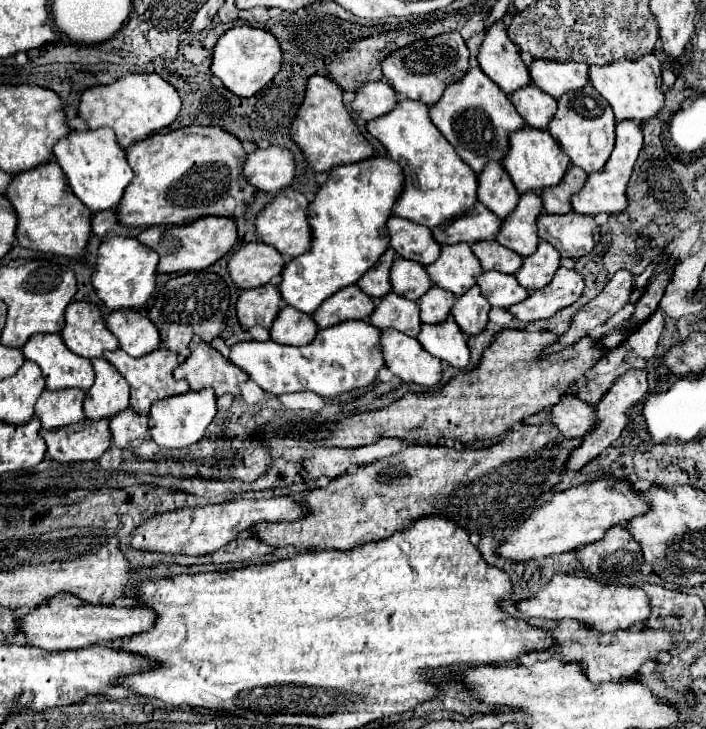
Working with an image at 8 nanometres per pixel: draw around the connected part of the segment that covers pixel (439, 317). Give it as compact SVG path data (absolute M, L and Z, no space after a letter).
M432 285L420 299L420 319L424 323L442 323L450 315L450 307L454 305L456 297L436 285Z

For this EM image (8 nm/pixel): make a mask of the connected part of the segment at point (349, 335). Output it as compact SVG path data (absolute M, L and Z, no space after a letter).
M344 321L336 327L320 329L308 345L290 347L276 341L242 341L230 347L230 363L240 367L266 393L284 395L296 391L312 391L320 397L336 397L340 393L370 385L384 365L380 351L380 329L368 321Z

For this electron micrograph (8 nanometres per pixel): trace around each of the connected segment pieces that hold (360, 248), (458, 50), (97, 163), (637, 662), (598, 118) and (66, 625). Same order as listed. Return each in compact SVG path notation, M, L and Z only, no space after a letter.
M372 155L352 165L332 167L326 183L316 191L306 211L312 229L312 247L288 261L280 273L282 281L278 289L282 299L298 311L312 315L324 299L342 287L354 285L388 249L386 221L402 187L402 167L388 157Z
M450 31L432 39L420 39L416 43L400 47L398 51L392 51L382 61L382 73L392 89L398 91L402 97L432 105L440 99L446 85L458 81L468 71L468 57L470 53L464 39L456 31Z
M106 127L96 129L96 131L90 131L90 129L88 131L70 131L66 137L62 137L54 145L52 151L68 179L72 193L92 213L118 207L122 193L124 193L124 185L128 185L132 181L134 173L132 173L130 165L126 163L124 151L116 143L114 131L108 131Z
M562 619L556 623L556 627L552 631L552 639L556 643L548 651L560 653L564 657L562 659L564 663L580 663L584 675L592 683L604 683L604 681L620 683L620 681L632 679L646 659L654 659L658 653L674 649L674 645L680 637L682 637L680 633L648 631L648 629L638 629L638 631L620 629L620 631L612 631L612 633L598 633L594 629L586 629L582 623L574 621L574 619Z
M590 83L582 89L566 91L564 95L560 95L556 103L558 103L556 113L552 115L548 123L550 135L558 141L562 151L568 153L574 165L582 167L586 173L600 171L614 149L616 119L614 119L610 103Z
M60 593L48 601L44 601L38 609L22 617L18 633L26 637L26 645L38 647L44 651L62 651L62 649L80 649L88 645L110 645L112 641L132 637L152 627L152 619L156 615L146 607L106 607L106 605L90 605L74 595Z

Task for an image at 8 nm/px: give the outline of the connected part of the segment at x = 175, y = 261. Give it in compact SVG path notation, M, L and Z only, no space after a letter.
M204 217L204 219L196 219L188 225L148 227L144 231L140 231L138 237L140 237L140 243L146 243L146 247L152 247L152 251L158 253L158 257L160 257L158 267L156 267L158 273L204 271L238 243L236 223L230 217Z

